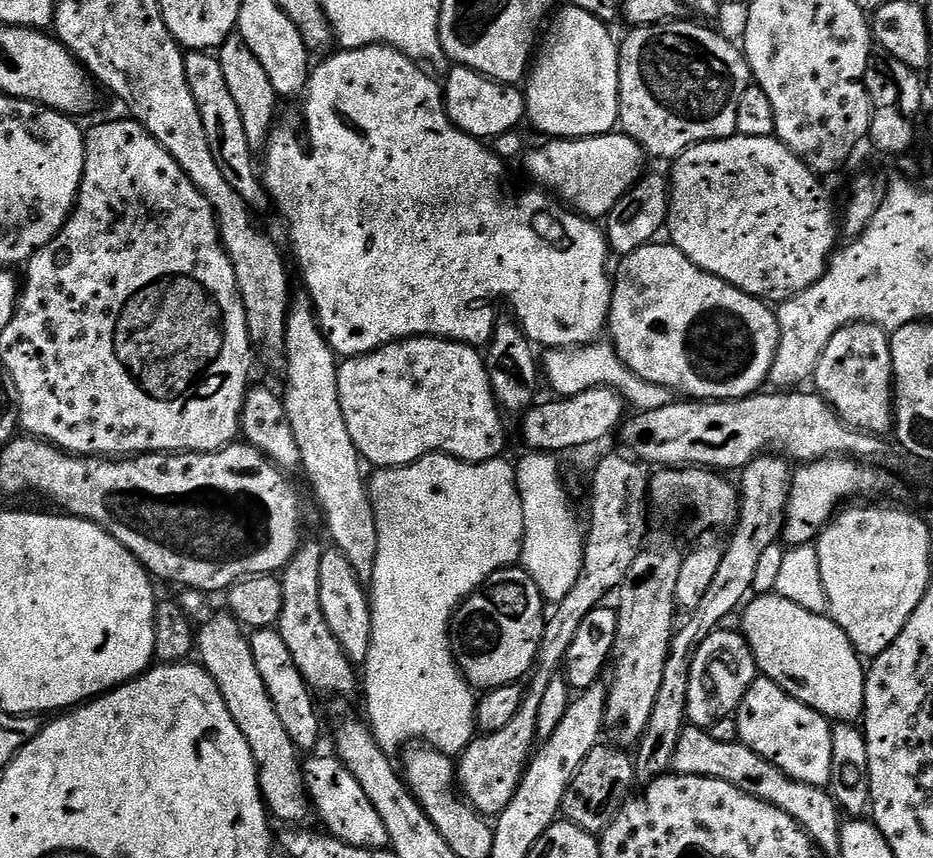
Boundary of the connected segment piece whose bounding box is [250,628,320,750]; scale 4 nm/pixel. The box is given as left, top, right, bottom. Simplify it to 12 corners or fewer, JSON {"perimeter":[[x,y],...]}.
{"perimeter":[[276,628],[250,643],[286,734],[301,750],[320,740],[314,693]]}

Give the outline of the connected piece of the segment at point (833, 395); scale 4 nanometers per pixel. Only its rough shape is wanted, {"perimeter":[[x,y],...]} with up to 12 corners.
{"perimeter":[[842,326],[814,388],[850,427],[894,428],[892,342]]}

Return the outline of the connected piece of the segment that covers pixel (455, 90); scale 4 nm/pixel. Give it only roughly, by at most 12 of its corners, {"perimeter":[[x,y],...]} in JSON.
{"perimeter":[[452,66],[444,108],[485,142],[519,129],[526,96],[473,68]]}

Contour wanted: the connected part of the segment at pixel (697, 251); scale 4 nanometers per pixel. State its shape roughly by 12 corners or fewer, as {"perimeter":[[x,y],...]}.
{"perimeter":[[775,136],[675,157],[666,236],[765,302],[828,268],[838,208]]}

